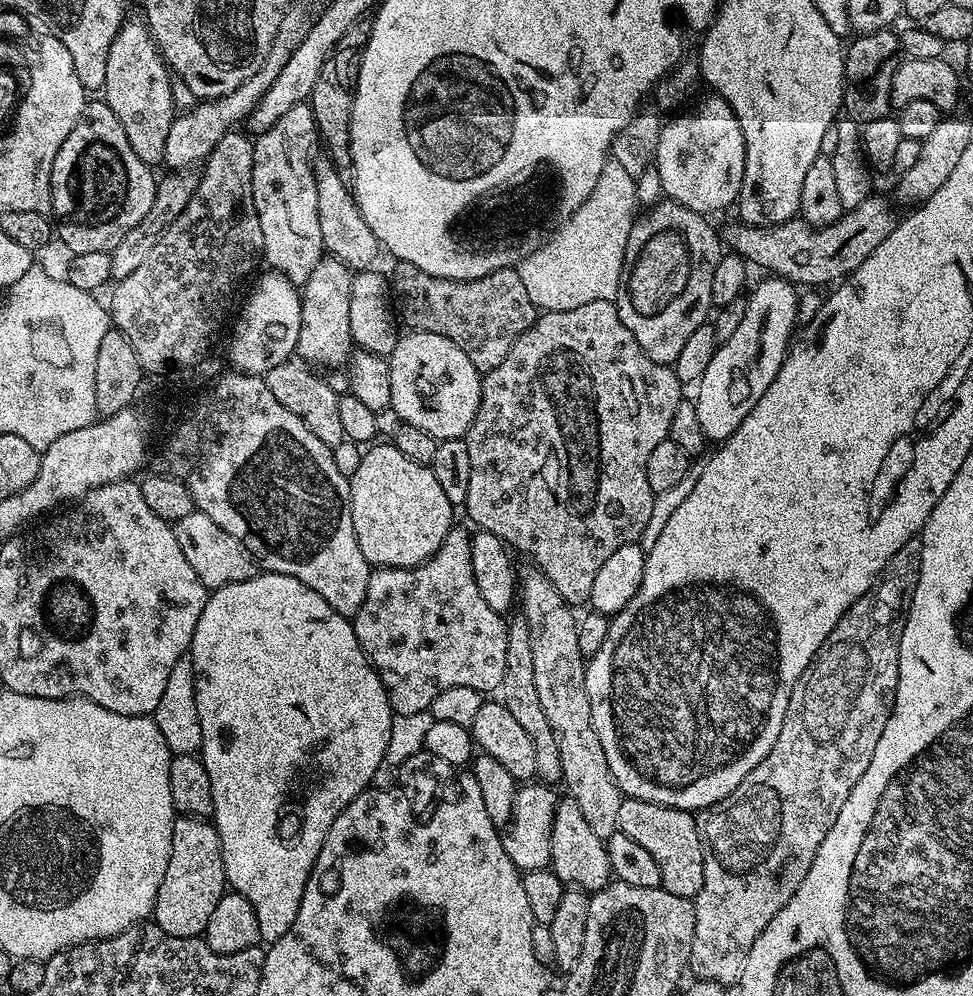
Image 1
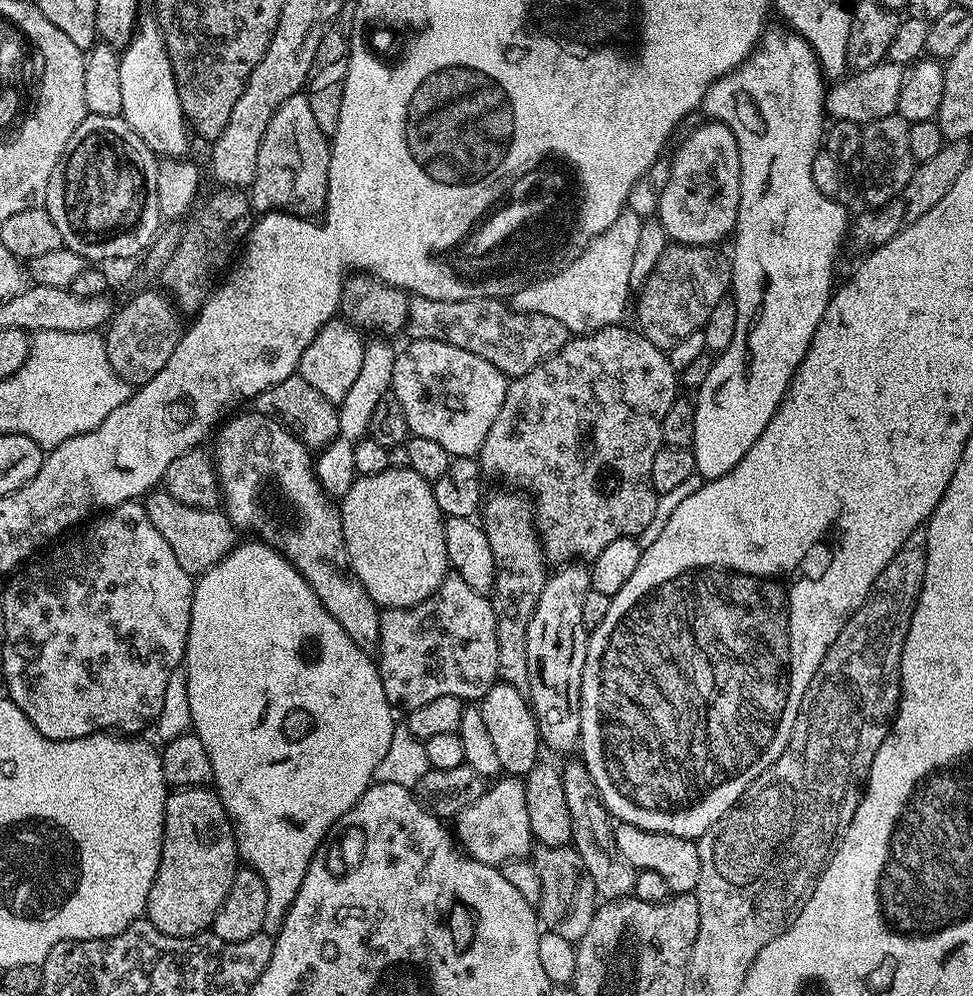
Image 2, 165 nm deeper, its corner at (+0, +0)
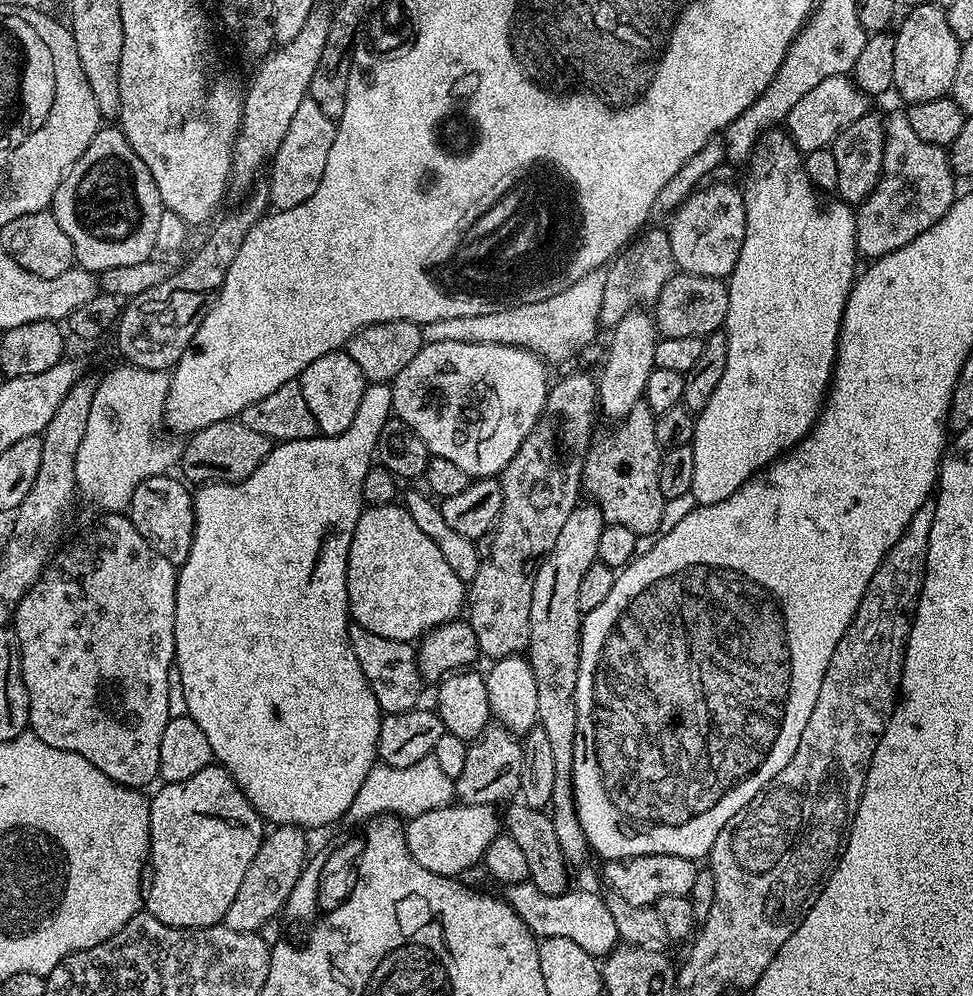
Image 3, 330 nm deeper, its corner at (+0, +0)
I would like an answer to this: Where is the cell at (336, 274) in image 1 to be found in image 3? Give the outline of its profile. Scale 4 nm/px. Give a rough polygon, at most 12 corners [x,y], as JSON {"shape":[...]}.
{"shape":[[346,350],[314,358],[298,383],[316,431],[348,430],[366,381]]}

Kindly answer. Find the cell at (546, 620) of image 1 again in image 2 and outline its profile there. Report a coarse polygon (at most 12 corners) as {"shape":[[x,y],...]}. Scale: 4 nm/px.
{"shape":[[583,759],[563,765],[571,847],[597,897],[634,893],[637,869]]}

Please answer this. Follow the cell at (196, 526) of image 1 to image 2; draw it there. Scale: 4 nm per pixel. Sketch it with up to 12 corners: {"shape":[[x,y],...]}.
{"shape":[[163,490],[142,503],[178,566],[209,572],[238,543],[223,510]]}

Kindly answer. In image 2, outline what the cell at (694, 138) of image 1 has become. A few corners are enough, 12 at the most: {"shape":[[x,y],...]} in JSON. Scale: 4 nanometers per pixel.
{"shape":[[704,122],[671,157],[658,223],[669,241],[736,231],[740,151]]}

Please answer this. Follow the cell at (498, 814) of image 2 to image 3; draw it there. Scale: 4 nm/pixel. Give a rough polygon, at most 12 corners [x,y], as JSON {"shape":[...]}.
{"shape":[[453,802],[407,821],[418,866],[463,877],[502,832],[491,804]]}

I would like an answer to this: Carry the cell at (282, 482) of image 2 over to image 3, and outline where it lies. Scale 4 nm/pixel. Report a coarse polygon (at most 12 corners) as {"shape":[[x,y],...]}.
{"shape":[[348,625],[381,713],[421,703],[411,643]]}

